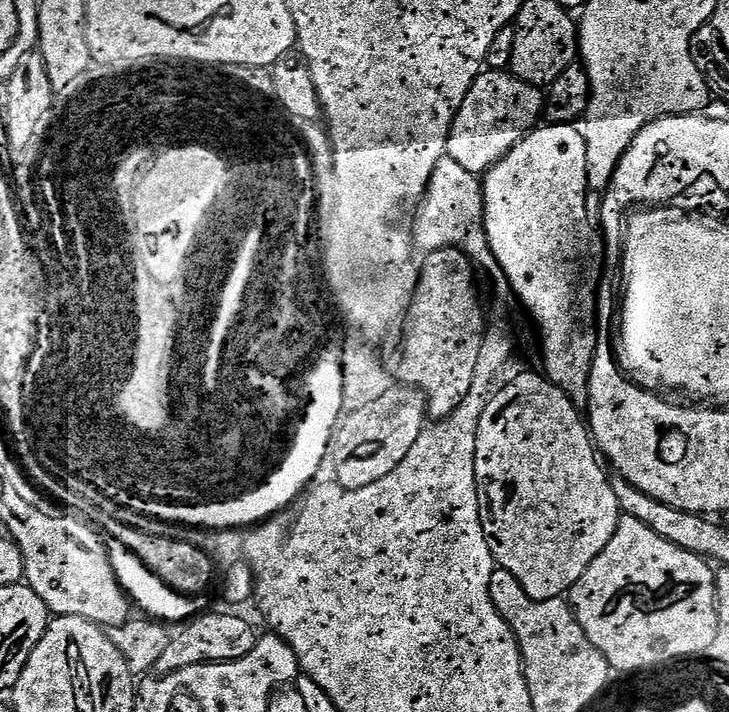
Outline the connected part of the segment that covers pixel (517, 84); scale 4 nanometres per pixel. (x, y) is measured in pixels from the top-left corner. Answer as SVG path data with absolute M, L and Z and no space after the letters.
M484 70L470 86L466 98L462 98L462 106L458 106L456 117L448 134L447 155L458 162L470 174L483 177L513 146L528 135L533 128L541 123L544 111L544 92L535 84L522 82L508 70Z

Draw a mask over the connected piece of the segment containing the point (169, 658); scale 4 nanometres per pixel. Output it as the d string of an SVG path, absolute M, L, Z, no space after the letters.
M205 611L199 616L179 625L173 631L167 649L159 655L154 672L157 677L169 676L171 672L177 672L190 666L199 664L232 664L235 660L246 658L250 650L254 650L258 639L258 632L252 629L248 620L235 616L235 611L211 612Z

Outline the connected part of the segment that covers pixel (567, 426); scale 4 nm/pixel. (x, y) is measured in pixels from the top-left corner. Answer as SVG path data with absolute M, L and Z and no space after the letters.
M539 371L524 372L521 376L514 377L505 388L499 388L497 387L491 393L486 410L482 410L482 418L478 422L478 434L476 435L474 478L476 479L476 493L480 507L480 525L484 531L490 554L497 565L510 574L514 574L518 586L522 586L522 590L526 590L526 594L530 598L554 600L571 593L578 578L582 578L582 574L586 574L590 562L594 562L594 558L598 558L598 554L602 554L602 550L606 550L610 538L614 538L614 530L618 526L622 513L618 506L618 498L614 498L609 473L607 471L604 473L600 469L601 461L598 459L597 449L592 443L585 417L582 415L581 409L575 408L568 395L562 390L558 390L558 386L554 386Z

